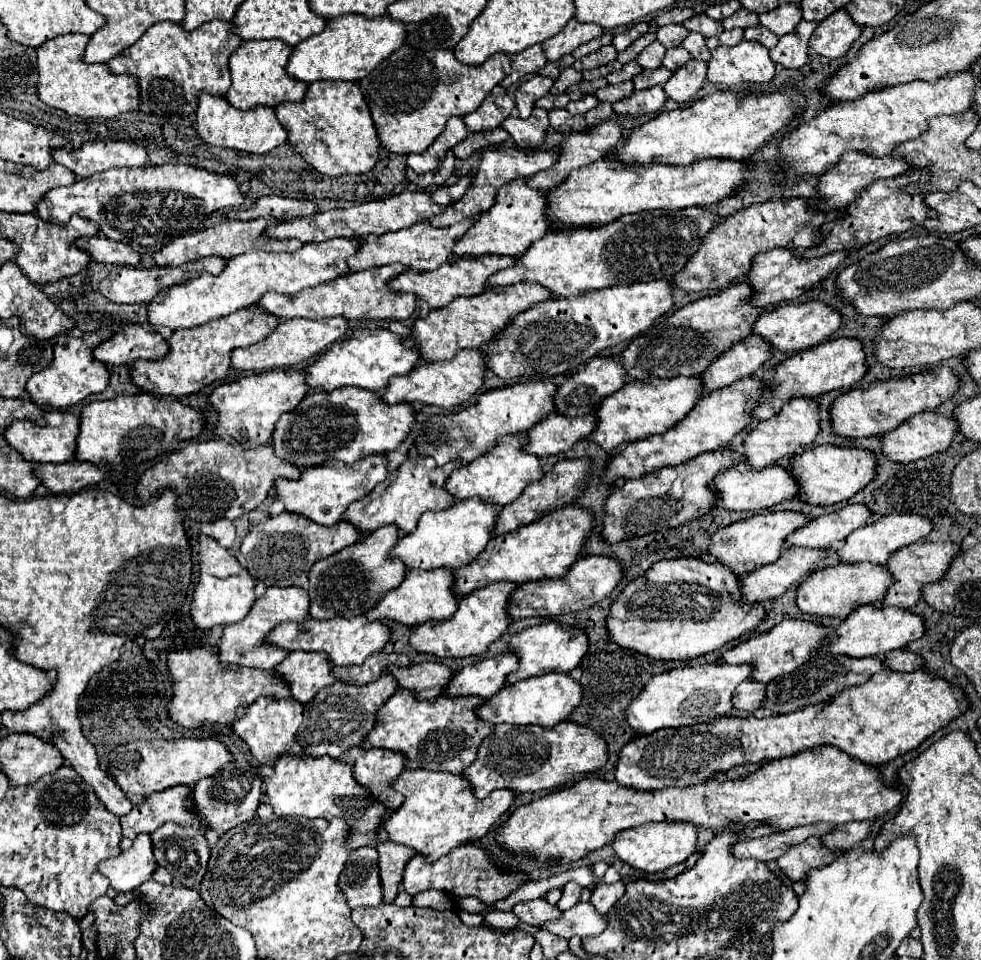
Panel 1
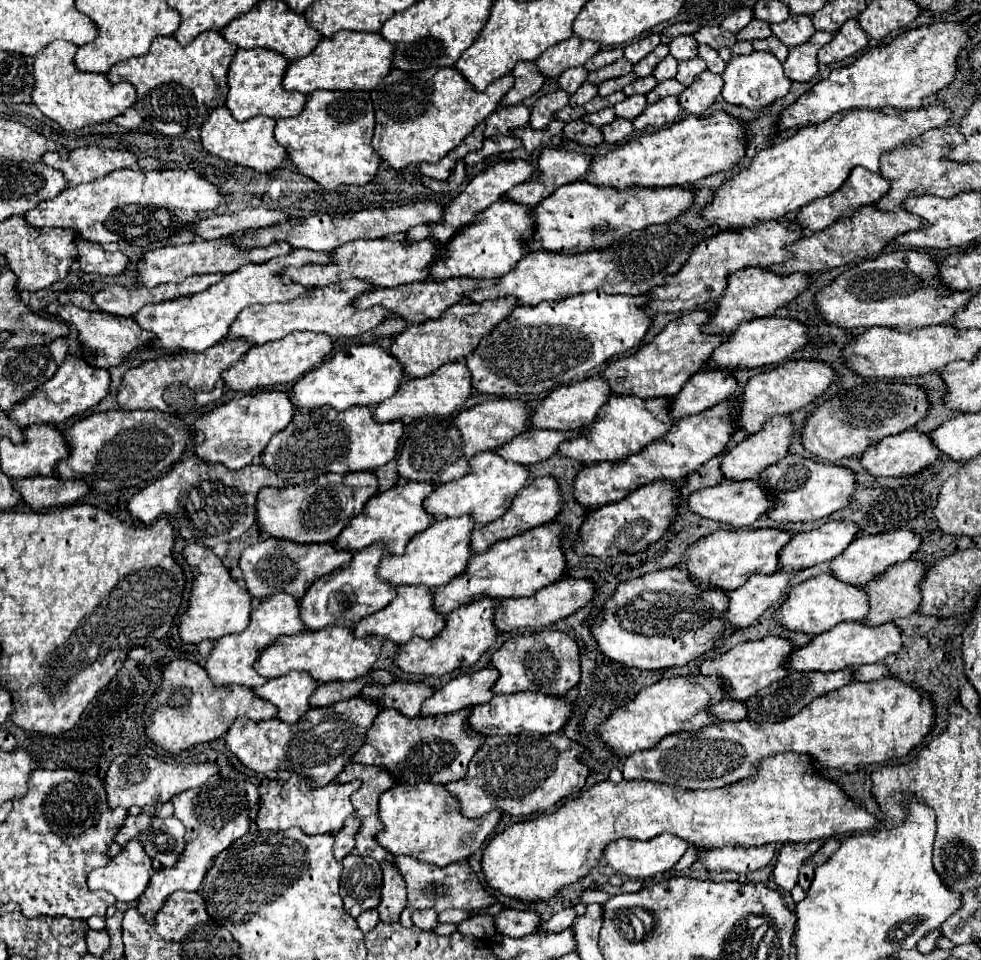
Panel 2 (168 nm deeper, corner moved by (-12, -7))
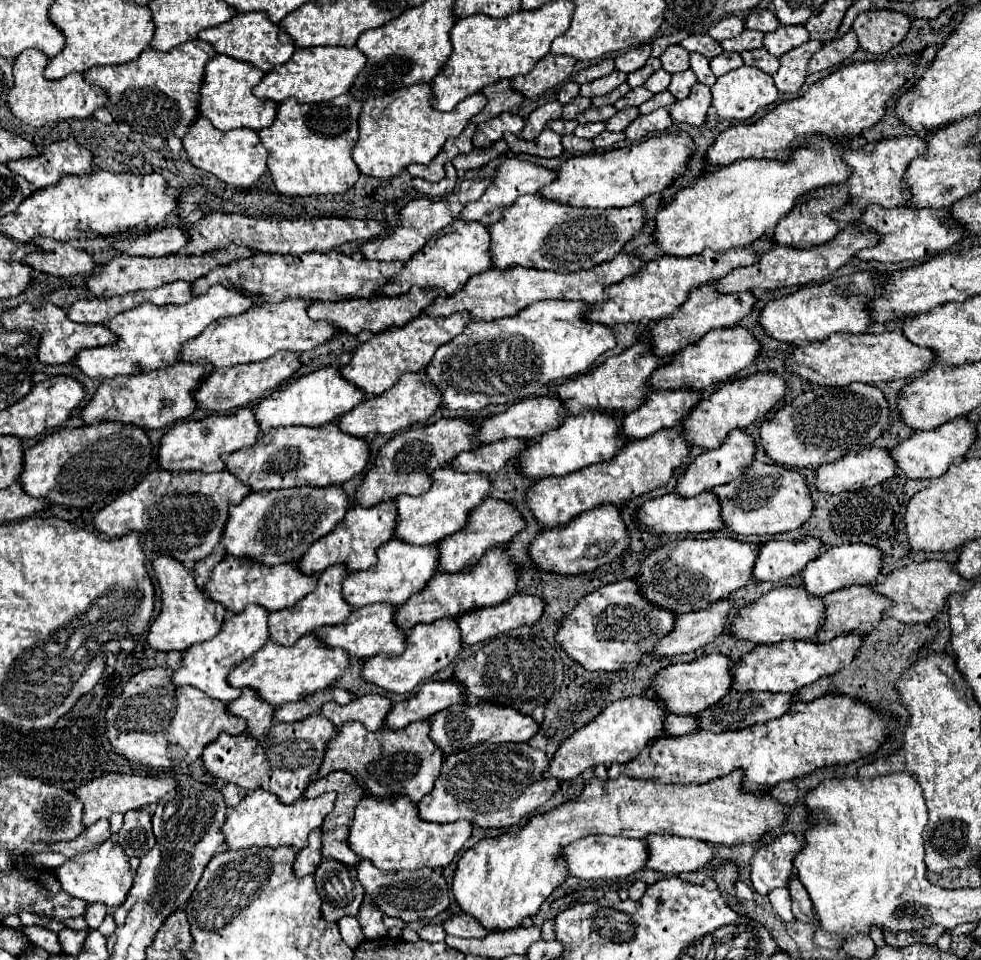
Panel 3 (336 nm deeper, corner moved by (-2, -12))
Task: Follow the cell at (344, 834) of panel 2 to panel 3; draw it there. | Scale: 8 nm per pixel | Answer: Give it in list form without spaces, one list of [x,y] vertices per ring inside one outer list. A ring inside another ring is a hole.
[[[314,829],[310,835],[308,835],[308,847],[304,847],[298,857],[296,857],[296,863],[294,863],[294,873],[300,877],[304,875],[310,875],[310,873],[316,873],[318,865],[324,861],[322,857],[322,835],[324,835],[324,829]]]

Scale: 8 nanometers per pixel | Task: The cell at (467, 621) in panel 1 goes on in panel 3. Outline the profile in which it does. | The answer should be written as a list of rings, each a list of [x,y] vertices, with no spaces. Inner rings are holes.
[[[438,619],[428,625],[416,625],[408,631],[408,647],[402,655],[386,655],[378,653],[376,657],[366,659],[364,663],[364,677],[366,681],[394,693],[412,693],[420,683],[428,681],[434,673],[442,671],[448,667],[458,655],[462,653],[462,637],[460,637],[460,627],[458,619]]]

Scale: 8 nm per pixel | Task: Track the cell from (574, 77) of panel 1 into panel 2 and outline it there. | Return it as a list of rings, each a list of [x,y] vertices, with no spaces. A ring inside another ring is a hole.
[[[584,82],[582,88],[578,88],[578,92],[570,96],[570,106],[584,106],[586,102],[590,102],[596,96],[598,96],[598,86]]]

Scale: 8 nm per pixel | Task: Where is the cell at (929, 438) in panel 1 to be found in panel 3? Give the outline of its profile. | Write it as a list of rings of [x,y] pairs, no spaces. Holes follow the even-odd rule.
[[[866,447],[858,453],[848,453],[836,463],[820,465],[816,487],[826,493],[842,493],[848,489],[874,487],[896,477],[896,461],[890,455],[890,449]]]

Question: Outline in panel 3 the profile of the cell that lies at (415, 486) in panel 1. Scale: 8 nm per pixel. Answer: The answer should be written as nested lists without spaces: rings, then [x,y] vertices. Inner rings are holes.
[[[396,499],[382,501],[372,507],[360,507],[360,505],[350,507],[344,521],[336,525],[336,529],[328,537],[322,537],[320,541],[316,541],[316,545],[312,545],[312,549],[308,549],[308,553],[300,559],[300,569],[304,569],[304,573],[320,573],[330,565],[346,563],[348,571],[354,573],[376,565],[378,547],[390,541],[396,533],[396,523],[398,523],[396,517],[398,517]]]

